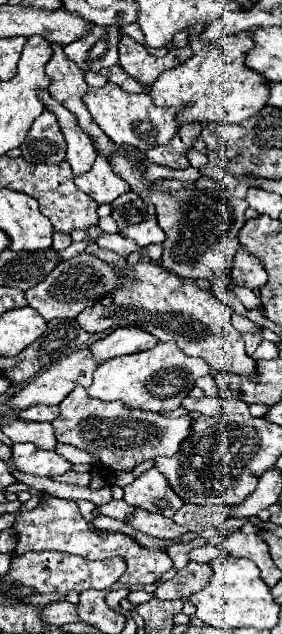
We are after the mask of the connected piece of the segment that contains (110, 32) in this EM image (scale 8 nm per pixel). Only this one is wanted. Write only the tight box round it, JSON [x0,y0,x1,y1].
[64,25,118,71]

